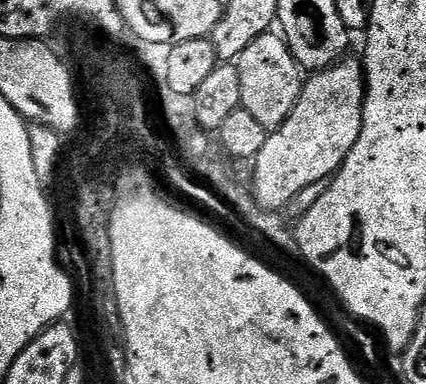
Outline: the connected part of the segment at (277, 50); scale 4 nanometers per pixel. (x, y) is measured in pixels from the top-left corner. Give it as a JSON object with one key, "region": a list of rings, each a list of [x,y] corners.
{"region":[[[266,33],[255,37],[255,41],[251,41],[251,45],[247,45],[247,49],[243,49],[243,53],[235,60],[235,64],[239,79],[241,79],[241,107],[243,110],[251,113],[251,117],[255,117],[255,121],[259,121],[259,125],[263,125],[268,132],[282,127],[291,117],[291,109],[295,109],[303,86],[303,69],[297,64],[297,59],[291,53],[291,49],[285,43],[284,38],[277,33]]]}

